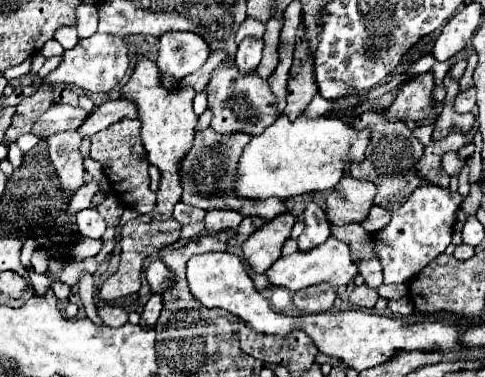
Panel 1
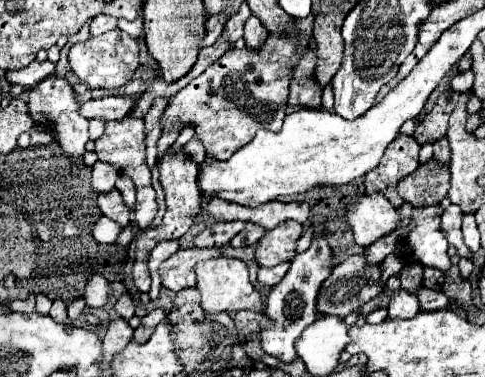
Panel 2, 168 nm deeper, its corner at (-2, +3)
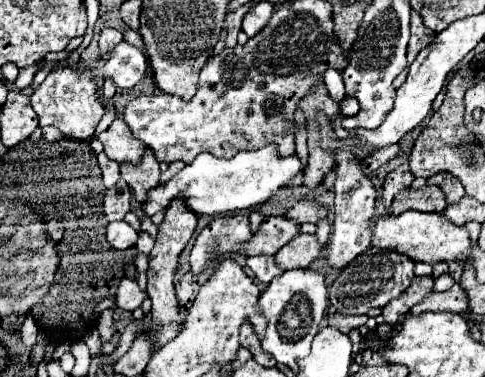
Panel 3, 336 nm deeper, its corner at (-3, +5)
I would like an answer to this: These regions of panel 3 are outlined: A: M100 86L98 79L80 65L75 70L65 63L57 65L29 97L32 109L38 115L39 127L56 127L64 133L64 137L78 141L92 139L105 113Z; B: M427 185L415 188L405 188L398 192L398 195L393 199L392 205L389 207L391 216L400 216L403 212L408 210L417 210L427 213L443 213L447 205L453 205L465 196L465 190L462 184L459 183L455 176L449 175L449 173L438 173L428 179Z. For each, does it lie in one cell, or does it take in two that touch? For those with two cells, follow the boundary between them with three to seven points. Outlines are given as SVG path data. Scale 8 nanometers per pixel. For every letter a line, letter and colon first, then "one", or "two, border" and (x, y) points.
A: one
B: two, border (427, 185), (436, 185), (444, 193), (447, 204)

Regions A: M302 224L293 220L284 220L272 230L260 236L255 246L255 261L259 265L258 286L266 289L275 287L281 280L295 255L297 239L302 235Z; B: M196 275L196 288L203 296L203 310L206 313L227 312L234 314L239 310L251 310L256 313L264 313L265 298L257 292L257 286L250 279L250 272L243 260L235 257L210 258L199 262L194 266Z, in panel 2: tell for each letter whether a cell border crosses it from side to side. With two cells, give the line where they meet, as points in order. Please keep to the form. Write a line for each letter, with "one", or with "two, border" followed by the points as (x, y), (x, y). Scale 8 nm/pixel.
A: two, border (290, 261), (280, 261), (271, 267), (260, 267)
B: one

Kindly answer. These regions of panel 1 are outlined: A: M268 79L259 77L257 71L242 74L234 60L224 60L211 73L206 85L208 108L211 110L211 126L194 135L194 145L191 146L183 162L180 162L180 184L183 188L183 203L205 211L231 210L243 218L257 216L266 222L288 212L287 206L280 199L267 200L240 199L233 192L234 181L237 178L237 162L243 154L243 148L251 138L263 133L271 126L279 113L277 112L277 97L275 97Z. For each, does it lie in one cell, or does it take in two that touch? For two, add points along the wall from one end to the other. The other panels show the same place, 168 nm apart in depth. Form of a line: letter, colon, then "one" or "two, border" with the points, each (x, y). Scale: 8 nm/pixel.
A: two, border (210, 128), (223, 134), (246, 132), (252, 137)

